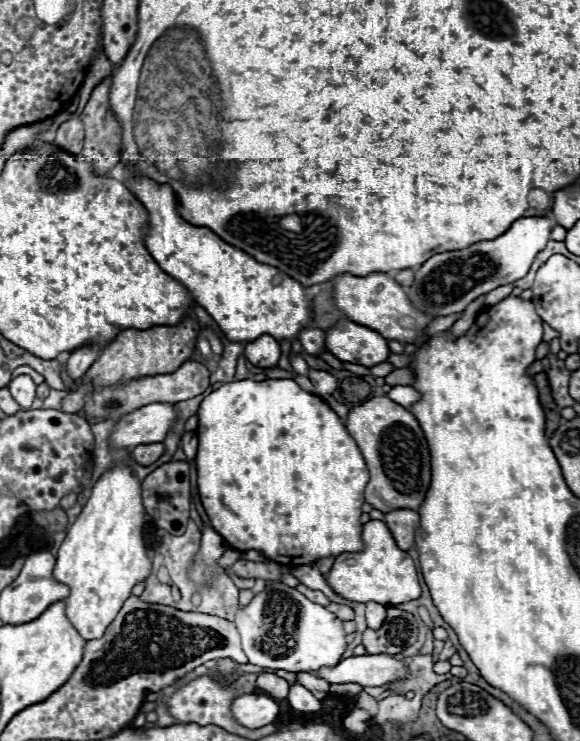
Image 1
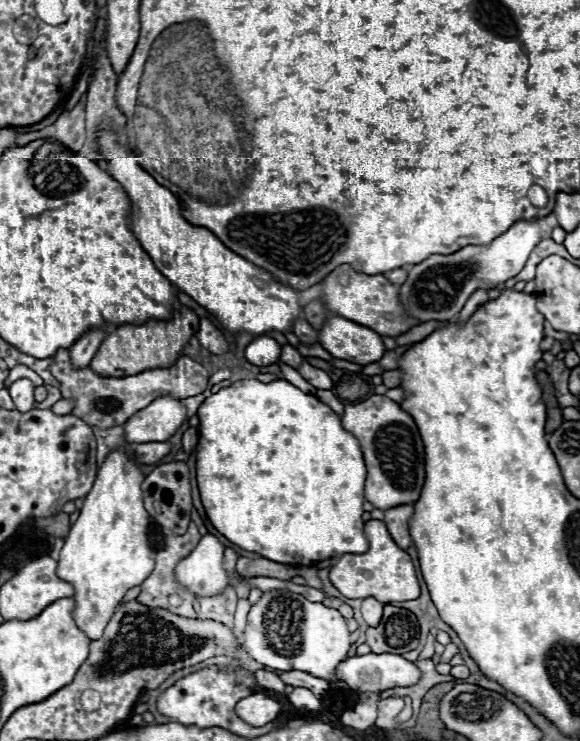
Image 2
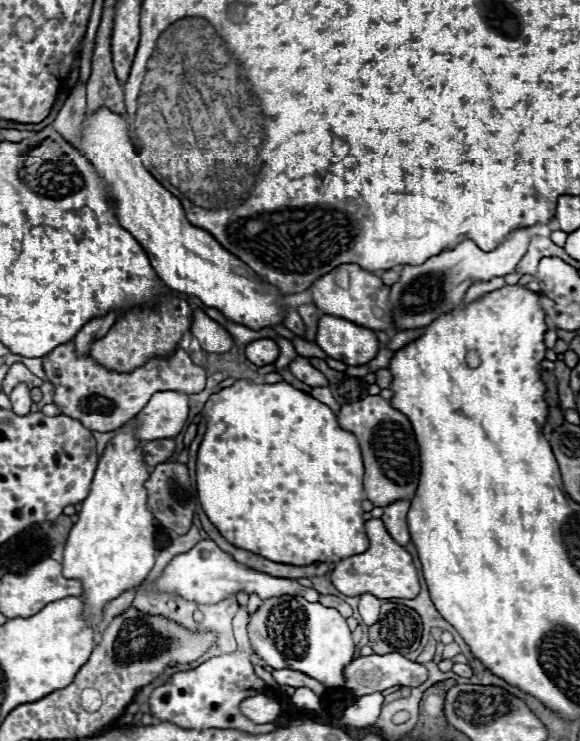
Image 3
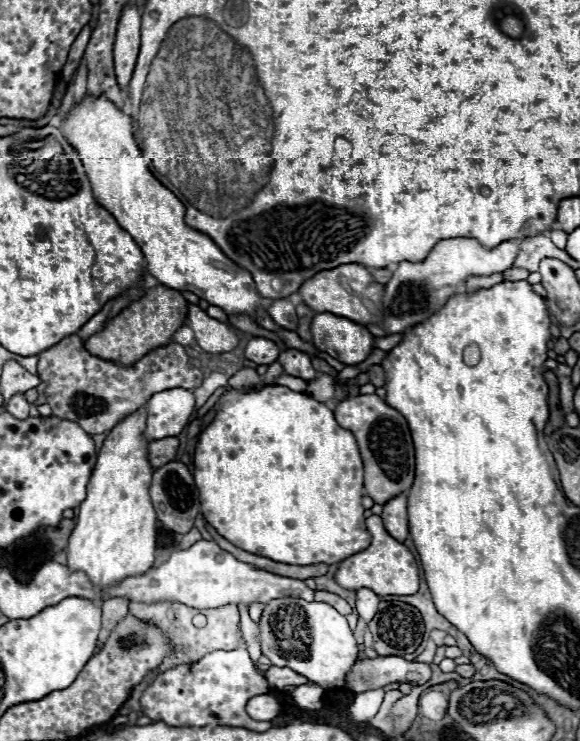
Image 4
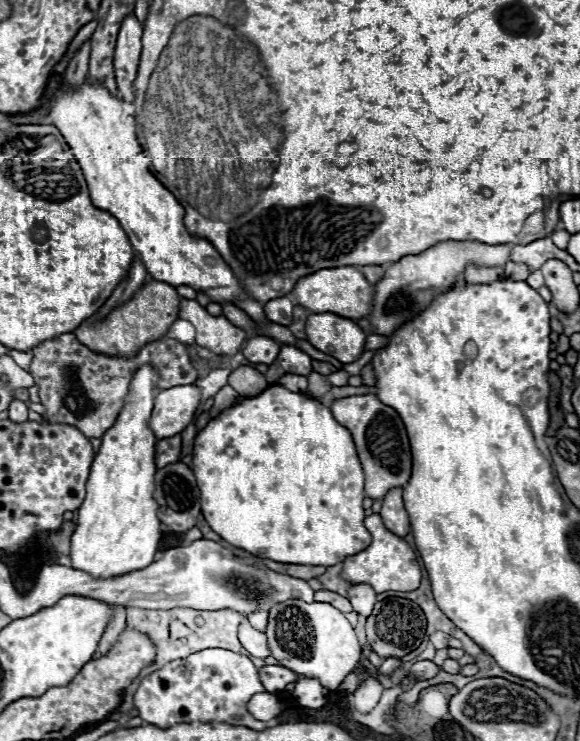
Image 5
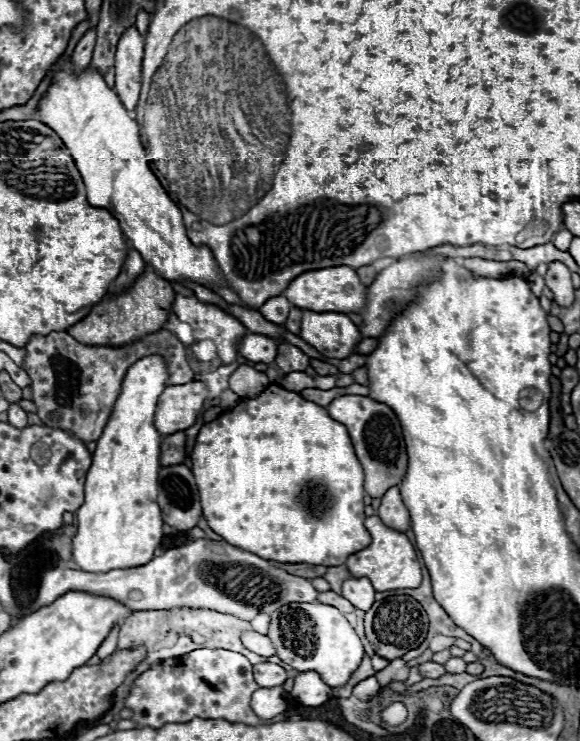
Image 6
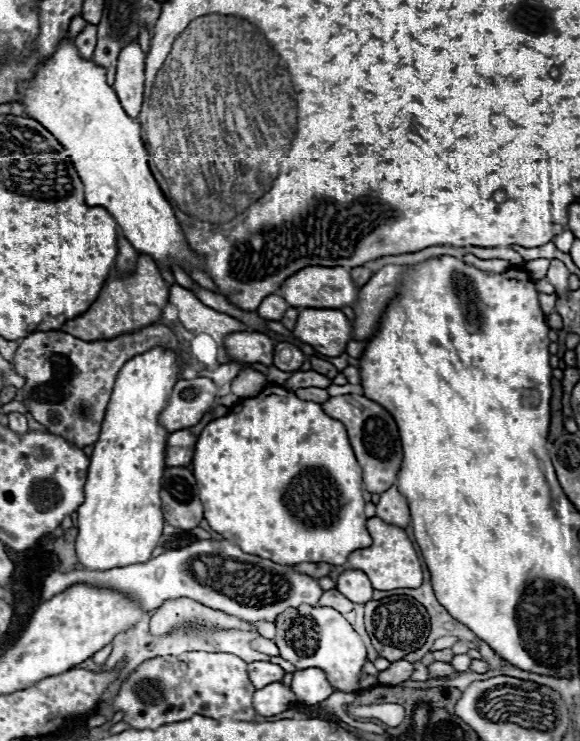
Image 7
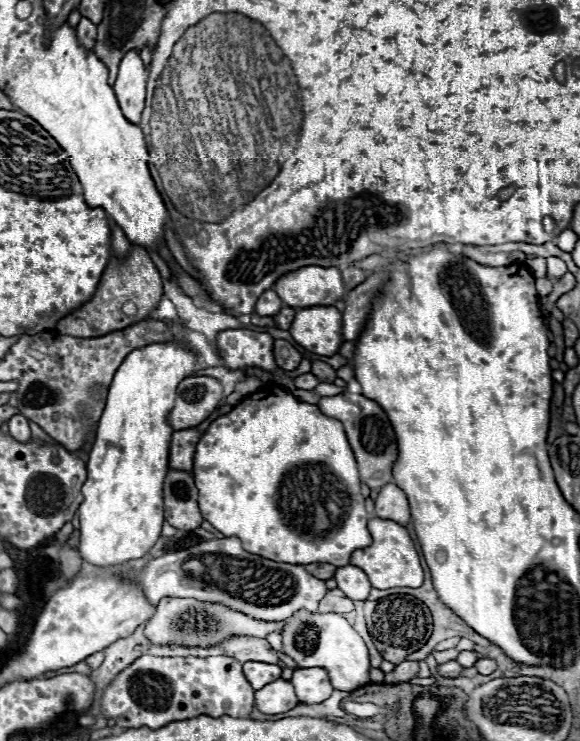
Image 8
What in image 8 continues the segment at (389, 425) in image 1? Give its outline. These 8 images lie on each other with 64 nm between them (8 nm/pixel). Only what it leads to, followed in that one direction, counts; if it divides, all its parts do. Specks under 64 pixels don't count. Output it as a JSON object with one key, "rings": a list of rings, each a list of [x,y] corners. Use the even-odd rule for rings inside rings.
{"rings":[[[350,392],[336,394],[336,396],[322,396],[318,402],[318,408],[326,416],[332,416],[344,424],[348,442],[350,442],[356,462],[358,462],[360,480],[376,490],[380,490],[384,484],[392,482],[392,464],[396,462],[398,446],[396,446],[394,430],[392,430],[392,424],[388,420],[386,412],[374,400],[368,400],[360,394],[350,394]]]}

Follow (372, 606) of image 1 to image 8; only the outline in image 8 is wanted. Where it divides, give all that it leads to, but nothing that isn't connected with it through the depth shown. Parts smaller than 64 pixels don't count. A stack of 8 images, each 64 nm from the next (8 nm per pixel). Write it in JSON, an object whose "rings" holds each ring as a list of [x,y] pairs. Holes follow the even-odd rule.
{"rings":[[[342,566],[336,570],[336,582],[338,588],[350,598],[350,600],[366,600],[370,594],[370,582],[368,576],[358,566]]]}

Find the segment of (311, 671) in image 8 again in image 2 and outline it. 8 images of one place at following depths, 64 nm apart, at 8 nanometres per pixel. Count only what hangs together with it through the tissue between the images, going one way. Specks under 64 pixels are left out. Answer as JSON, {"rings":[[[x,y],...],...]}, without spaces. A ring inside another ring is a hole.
{"rings":[[[294,688],[292,694],[288,694],[288,700],[300,710],[318,710],[320,708],[320,700],[308,688]]]}

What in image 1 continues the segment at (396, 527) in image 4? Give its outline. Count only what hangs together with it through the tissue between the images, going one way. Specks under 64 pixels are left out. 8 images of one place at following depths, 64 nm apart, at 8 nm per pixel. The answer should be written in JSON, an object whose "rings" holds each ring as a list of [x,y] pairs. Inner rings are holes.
{"rings":[[[392,510],[386,514],[384,522],[388,524],[396,544],[402,548],[402,550],[410,550],[414,546],[414,532],[418,528],[418,512],[414,510]]]}

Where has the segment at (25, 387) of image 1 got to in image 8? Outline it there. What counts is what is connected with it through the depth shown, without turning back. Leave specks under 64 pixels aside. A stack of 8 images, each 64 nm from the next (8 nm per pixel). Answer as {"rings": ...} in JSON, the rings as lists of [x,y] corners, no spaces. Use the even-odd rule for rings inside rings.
{"rings":[[[16,414],[10,418],[8,422],[8,428],[10,428],[10,436],[18,442],[28,442],[30,440],[30,426],[28,426],[28,420],[22,416],[22,414]]]}

